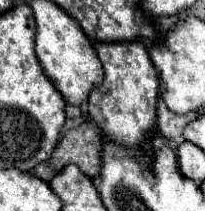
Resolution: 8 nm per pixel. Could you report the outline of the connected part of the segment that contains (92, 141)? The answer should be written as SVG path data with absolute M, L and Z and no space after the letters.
M82 123L80 127L68 129L60 143L56 145L52 157L40 163L32 173L50 181L62 167L74 163L84 175L96 177L100 173L100 149L102 149L102 133L98 127L90 123Z

